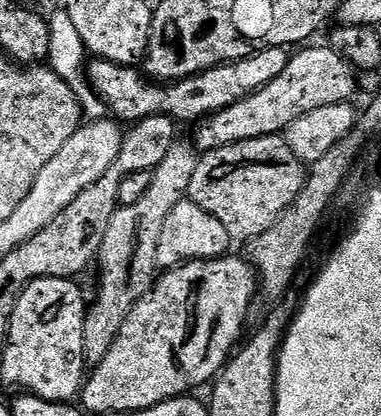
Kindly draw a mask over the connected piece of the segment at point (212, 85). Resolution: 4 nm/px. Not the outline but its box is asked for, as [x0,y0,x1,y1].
[85,48,289,122]

